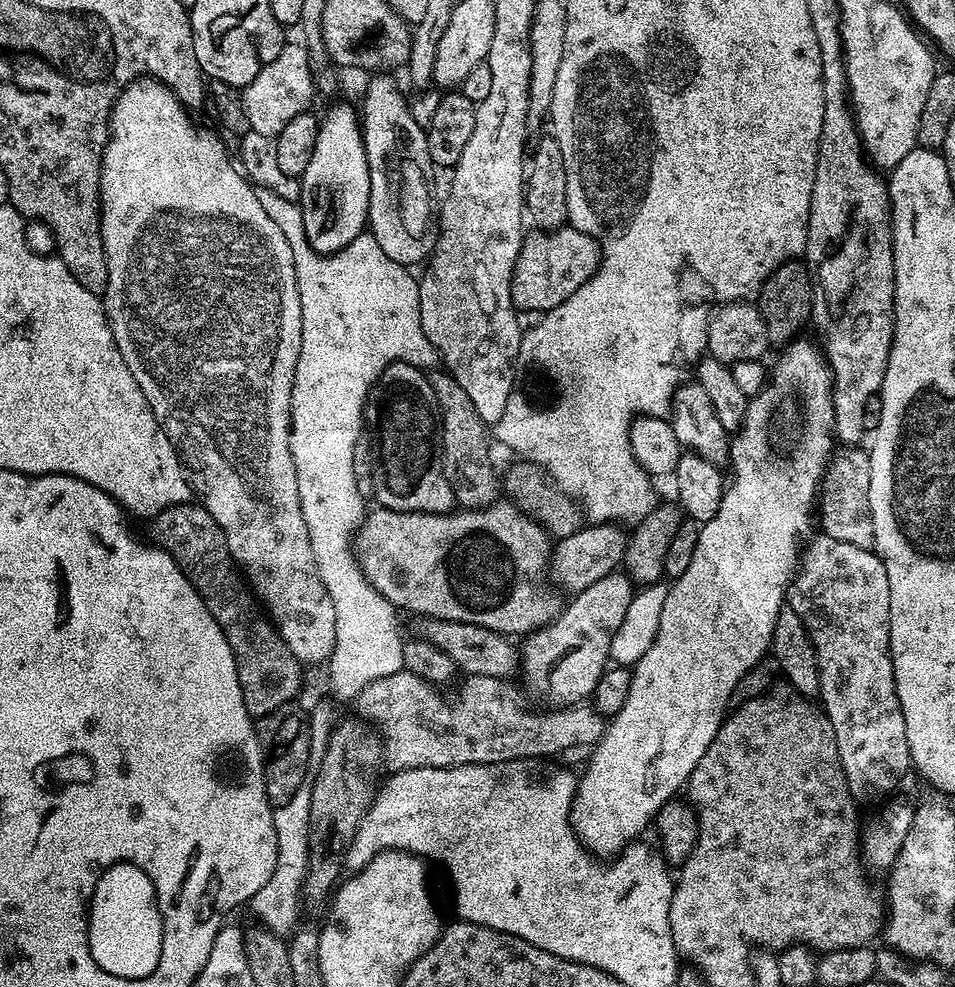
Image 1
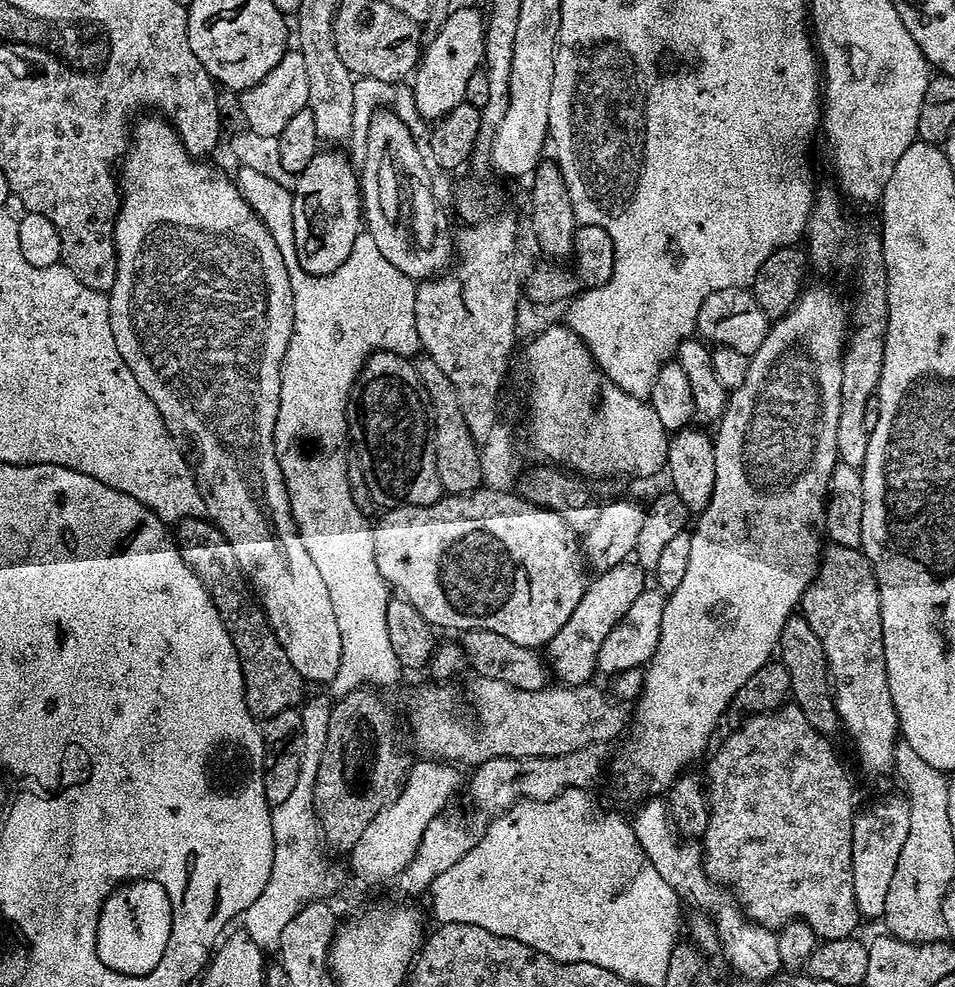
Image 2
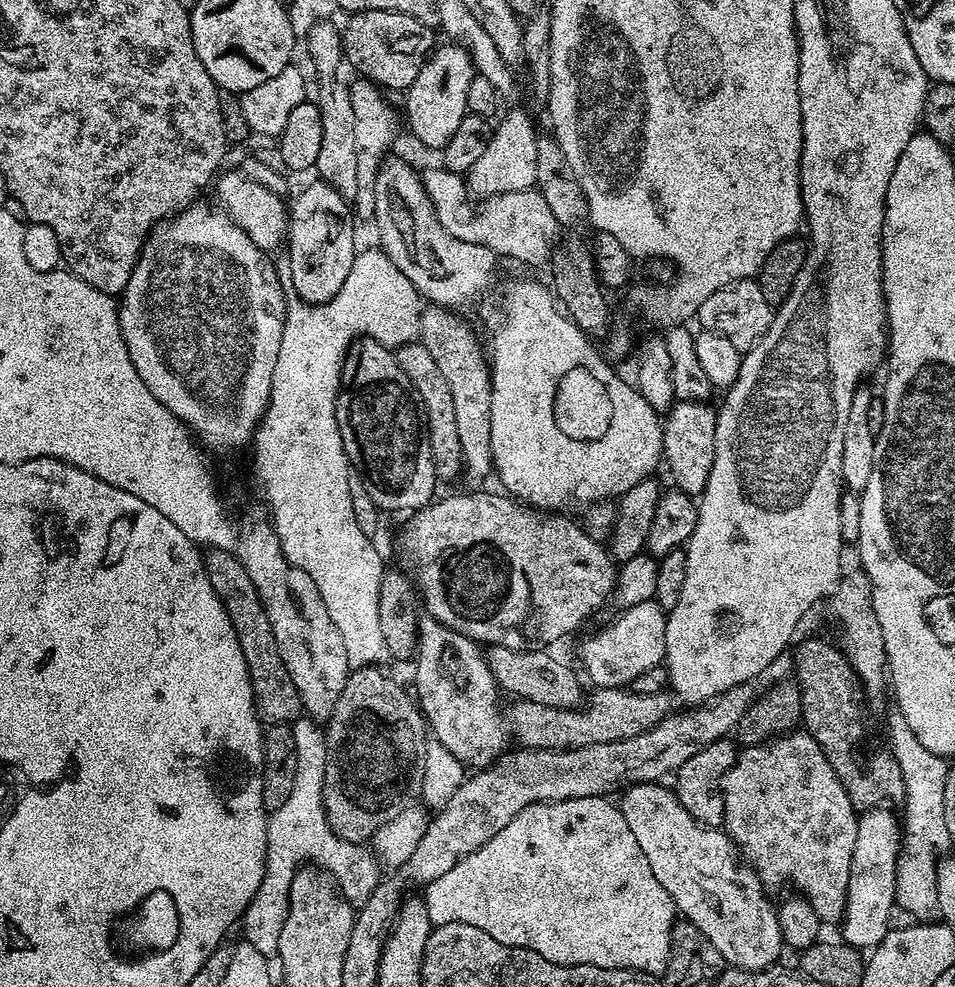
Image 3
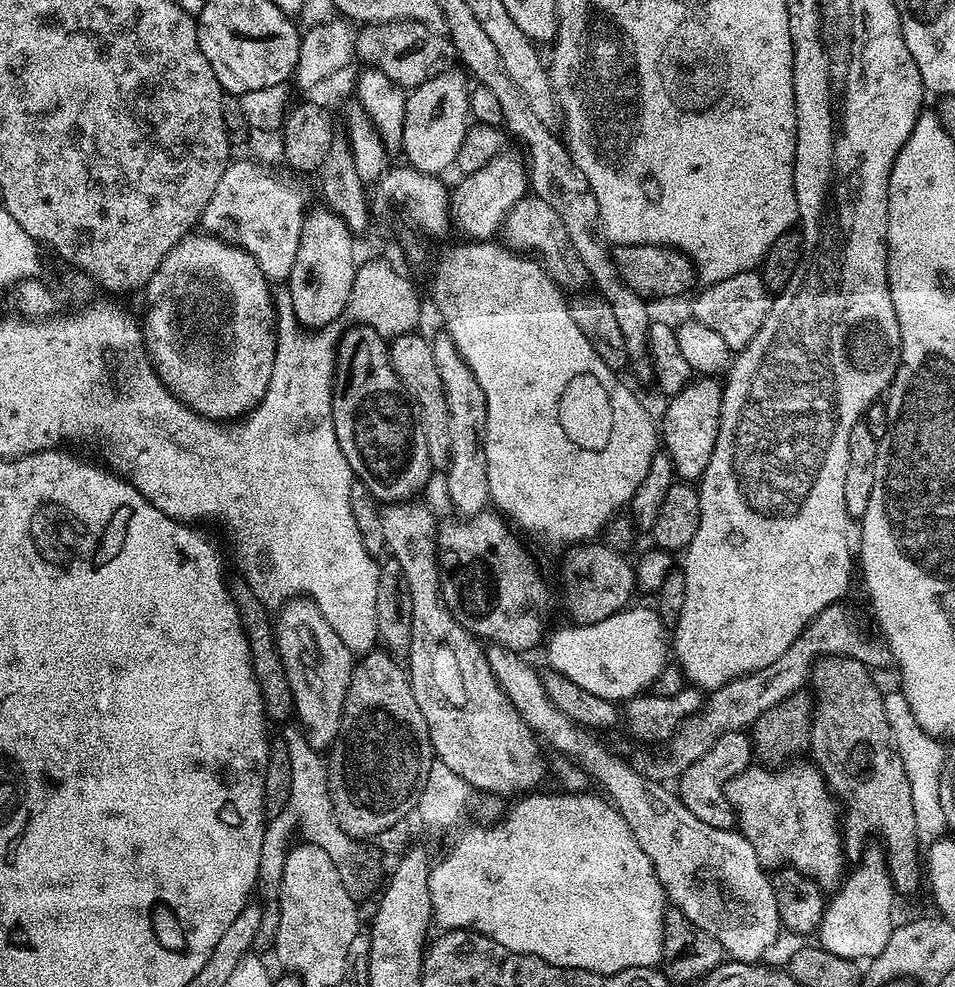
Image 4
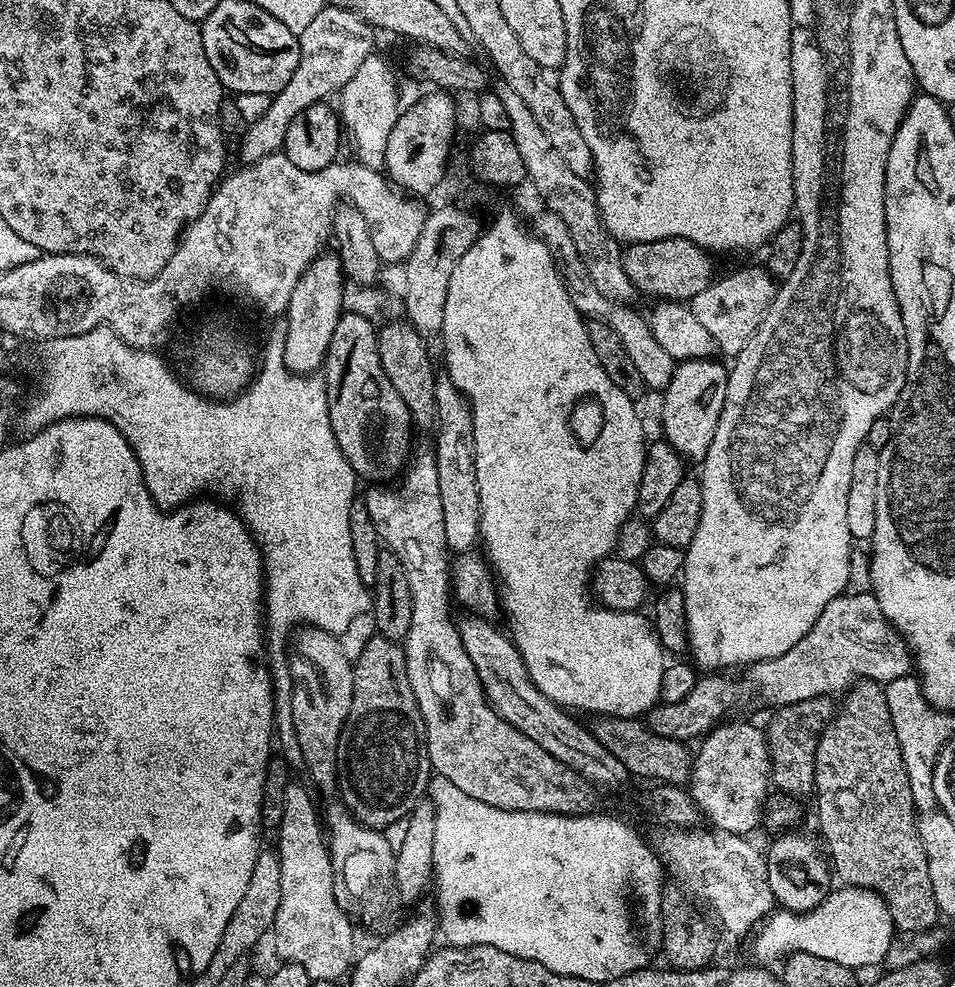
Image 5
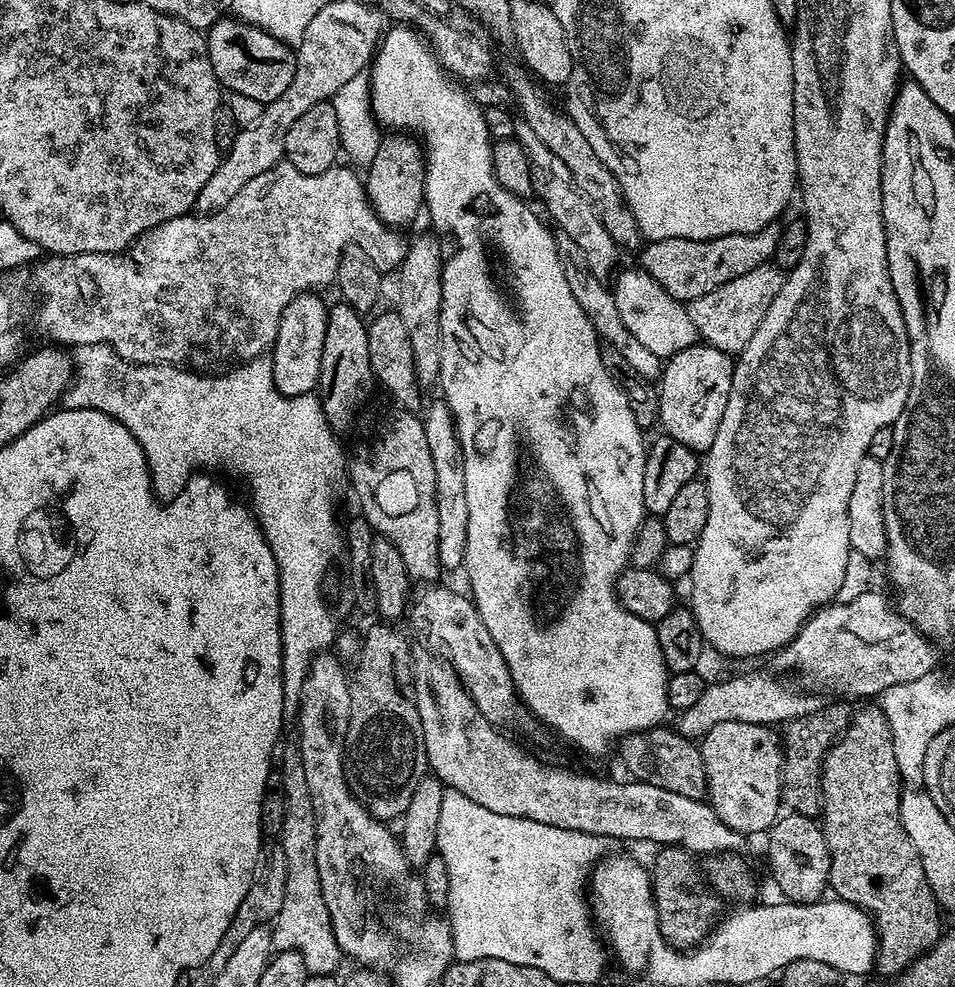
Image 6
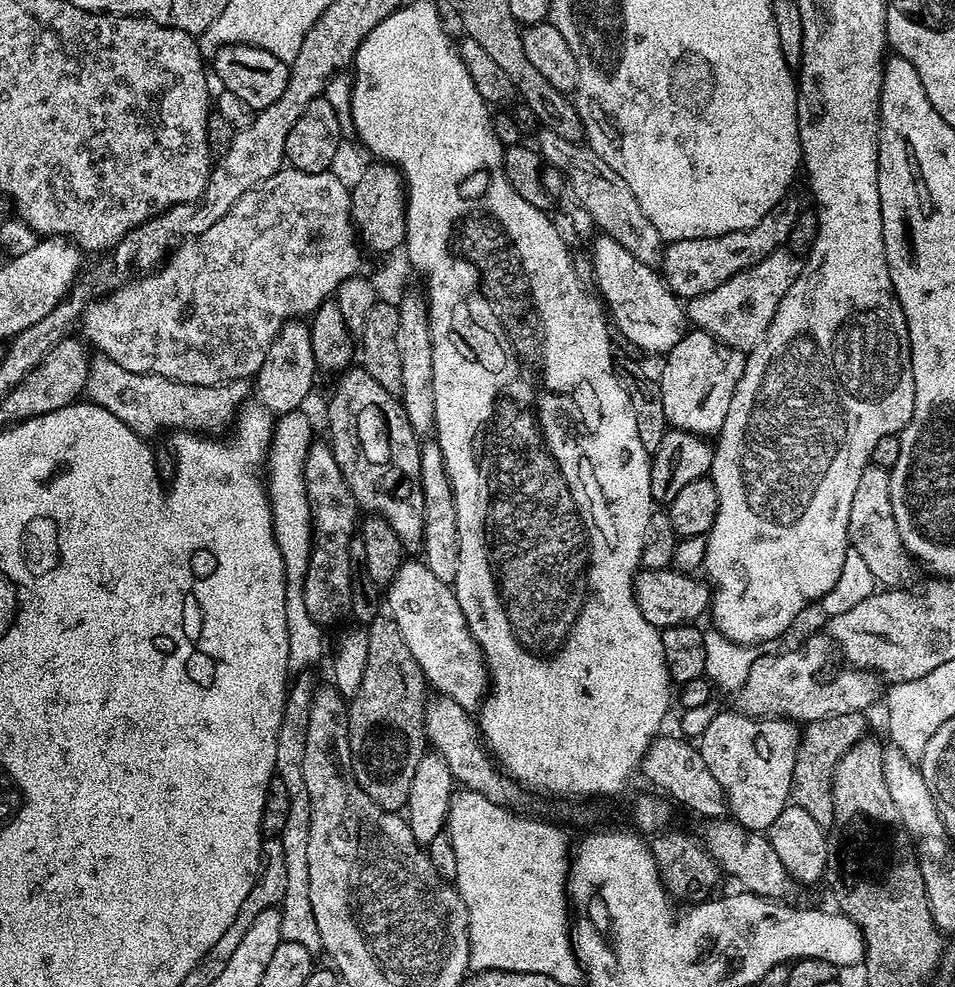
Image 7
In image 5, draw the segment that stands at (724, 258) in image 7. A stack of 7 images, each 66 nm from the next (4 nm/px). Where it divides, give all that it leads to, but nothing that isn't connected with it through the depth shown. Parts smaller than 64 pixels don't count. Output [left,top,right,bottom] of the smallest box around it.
[622,238,717,302]

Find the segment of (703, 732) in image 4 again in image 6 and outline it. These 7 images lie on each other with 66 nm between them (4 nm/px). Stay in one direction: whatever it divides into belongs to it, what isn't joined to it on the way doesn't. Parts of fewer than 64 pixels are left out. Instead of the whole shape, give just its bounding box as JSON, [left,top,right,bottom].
[774,590,937,697]

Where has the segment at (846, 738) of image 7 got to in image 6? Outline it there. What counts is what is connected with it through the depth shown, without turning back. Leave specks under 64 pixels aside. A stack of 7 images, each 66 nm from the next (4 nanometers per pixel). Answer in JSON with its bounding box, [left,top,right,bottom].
[780,703,853,818]

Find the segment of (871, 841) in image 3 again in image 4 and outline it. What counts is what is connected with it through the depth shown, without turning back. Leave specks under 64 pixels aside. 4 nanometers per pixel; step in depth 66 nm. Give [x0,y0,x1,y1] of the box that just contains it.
[818,847,898,962]

